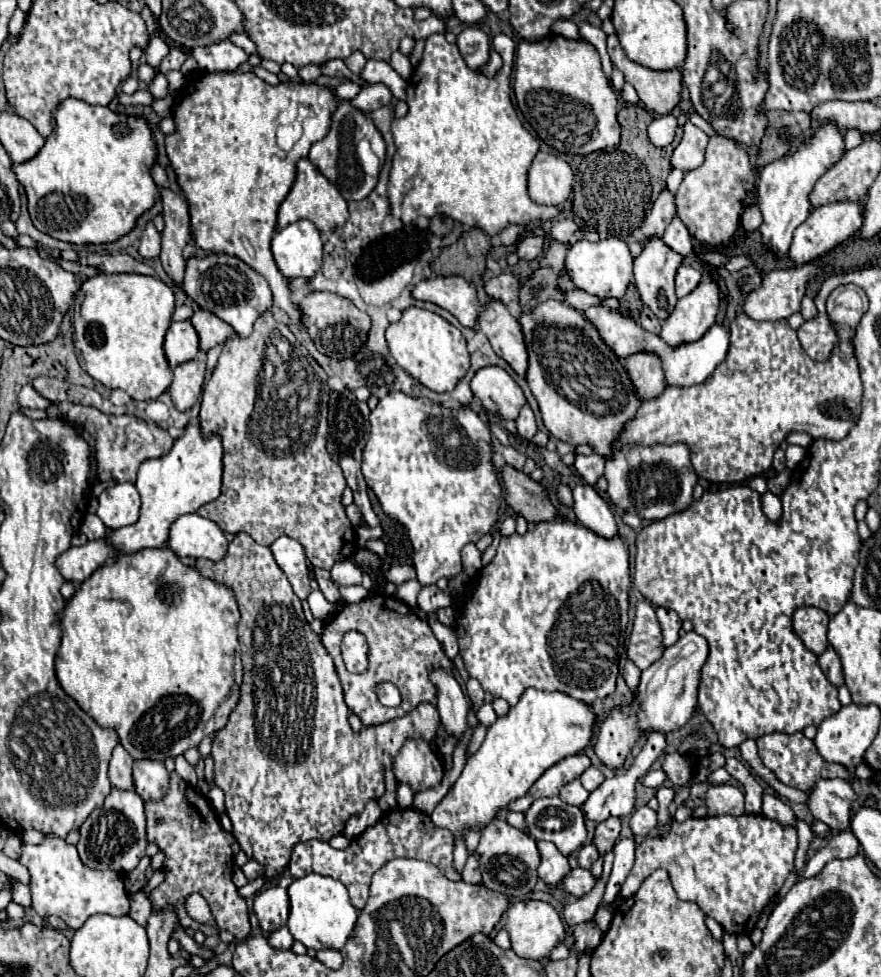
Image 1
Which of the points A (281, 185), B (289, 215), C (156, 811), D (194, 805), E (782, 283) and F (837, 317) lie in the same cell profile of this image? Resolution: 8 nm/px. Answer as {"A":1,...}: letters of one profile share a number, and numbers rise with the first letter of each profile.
{"A":1,"B":2,"C":3,"D":3,"E":4,"F":5}

